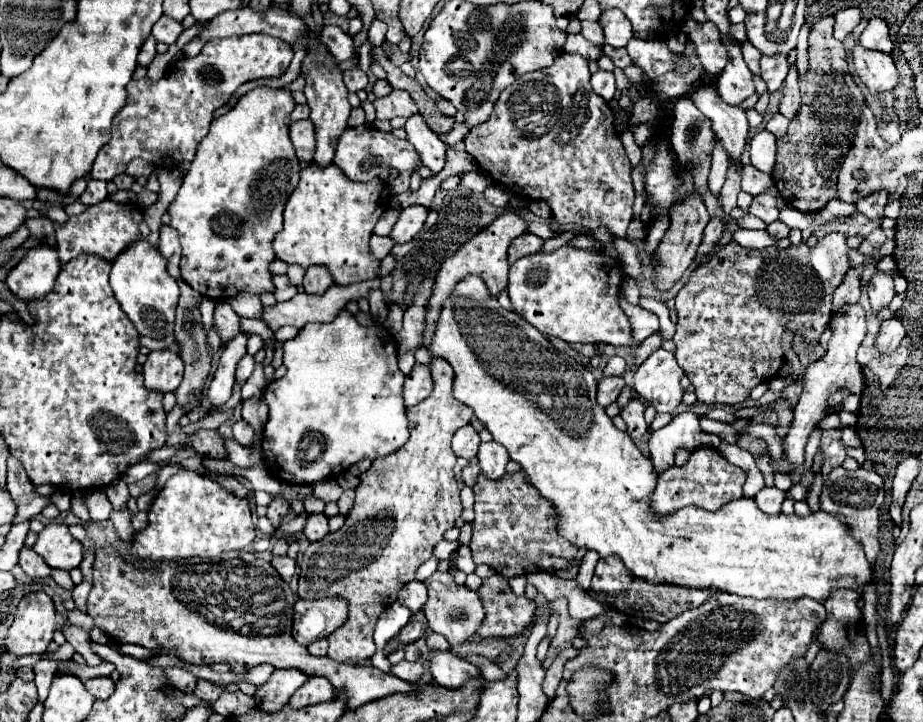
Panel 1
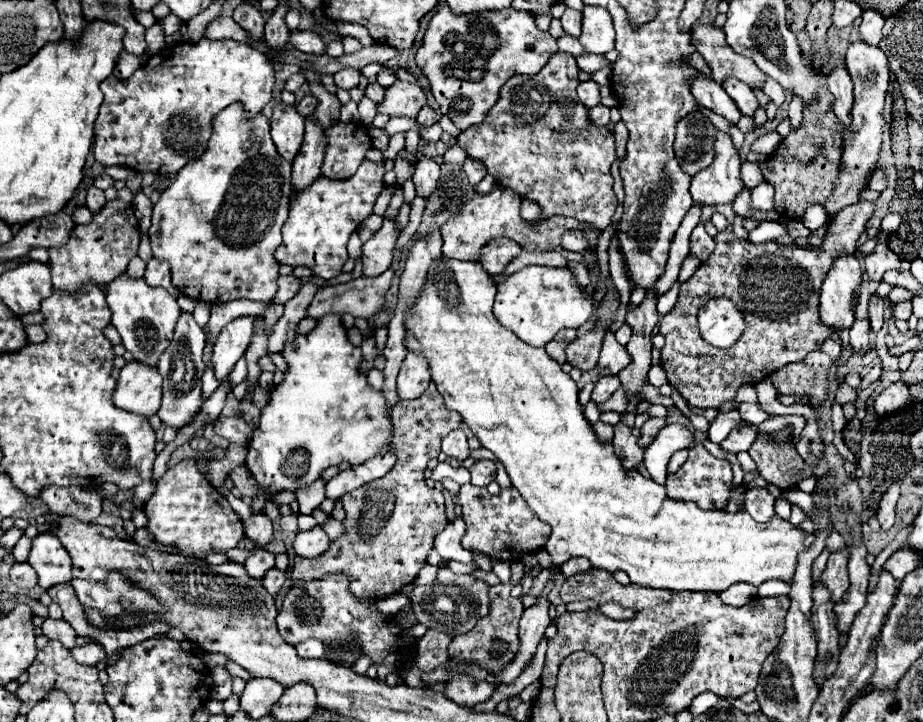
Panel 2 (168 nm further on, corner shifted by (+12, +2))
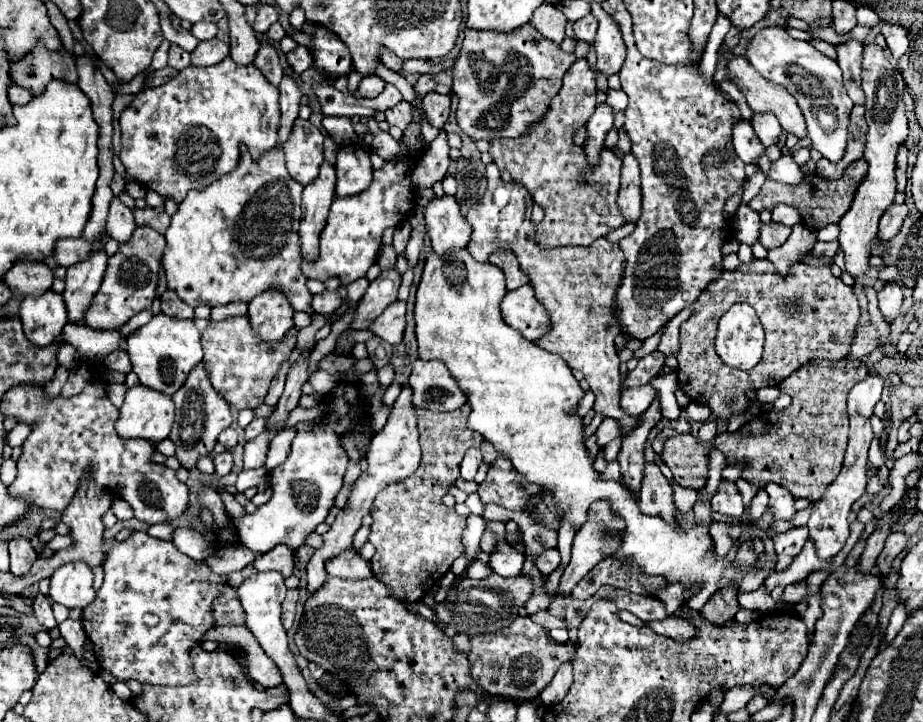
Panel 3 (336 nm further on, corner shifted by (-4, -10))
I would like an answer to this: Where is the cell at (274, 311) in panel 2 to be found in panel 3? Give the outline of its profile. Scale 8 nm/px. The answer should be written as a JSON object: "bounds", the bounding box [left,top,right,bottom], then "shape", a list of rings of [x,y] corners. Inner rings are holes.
{"bounds":[266,362,290,406],"shape":[[[284,362],[284,368],[278,372],[276,380],[272,380],[270,384],[270,390],[268,390],[268,396],[266,396],[266,404],[270,406],[276,406],[280,396],[282,396],[282,390],[284,390],[284,382],[286,382],[286,374],[288,374],[288,368],[290,368],[290,362]]]}

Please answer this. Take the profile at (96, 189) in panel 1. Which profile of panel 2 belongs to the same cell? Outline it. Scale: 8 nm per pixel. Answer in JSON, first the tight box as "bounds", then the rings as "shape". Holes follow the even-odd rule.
{"bounds":[86,186,106,212],"shape":[[[90,186],[88,188],[88,192],[86,192],[86,206],[92,210],[92,212],[96,212],[96,210],[100,210],[102,208],[102,204],[106,202],[106,198],[104,198],[104,192],[102,190],[98,190],[98,188],[94,188],[94,186]]]}

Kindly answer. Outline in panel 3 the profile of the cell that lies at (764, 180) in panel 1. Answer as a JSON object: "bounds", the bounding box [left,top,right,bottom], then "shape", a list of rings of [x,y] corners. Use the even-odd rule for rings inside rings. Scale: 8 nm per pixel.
{"bounds":[760,222,792,250],"shape":[[[776,222],[762,224],[760,244],[762,244],[766,250],[778,248],[778,246],[782,246],[782,244],[788,240],[790,232],[792,232],[792,228],[784,228],[784,224],[776,224]]]}

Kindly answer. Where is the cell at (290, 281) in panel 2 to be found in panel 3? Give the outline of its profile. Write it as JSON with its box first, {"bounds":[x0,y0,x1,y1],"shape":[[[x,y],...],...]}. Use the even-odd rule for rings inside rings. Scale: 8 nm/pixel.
{"bounds":[312,290,342,314],"shape":[[[326,290],[312,298],[312,308],[318,314],[334,314],[342,306],[342,296],[338,290]]]}

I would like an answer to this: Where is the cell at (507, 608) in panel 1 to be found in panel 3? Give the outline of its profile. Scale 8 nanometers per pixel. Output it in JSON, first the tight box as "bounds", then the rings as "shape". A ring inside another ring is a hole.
{"bounds":[468,616,576,700],"shape":[[[518,616],[510,626],[496,630],[494,634],[480,634],[470,638],[468,660],[472,664],[472,676],[492,696],[534,700],[552,682],[556,670],[564,662],[572,662],[576,656],[576,642],[554,644],[548,632],[534,624],[530,616]]]}

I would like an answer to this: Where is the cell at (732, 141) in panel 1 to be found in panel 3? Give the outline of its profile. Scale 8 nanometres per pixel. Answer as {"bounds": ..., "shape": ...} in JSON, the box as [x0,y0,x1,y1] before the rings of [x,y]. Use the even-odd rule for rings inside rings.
{"bounds":[734,204,760,246],"shape":[[[740,204],[734,216],[734,238],[738,242],[744,242],[748,246],[756,244],[760,240],[760,216],[758,212],[752,212],[752,208],[748,208],[746,204]]]}

